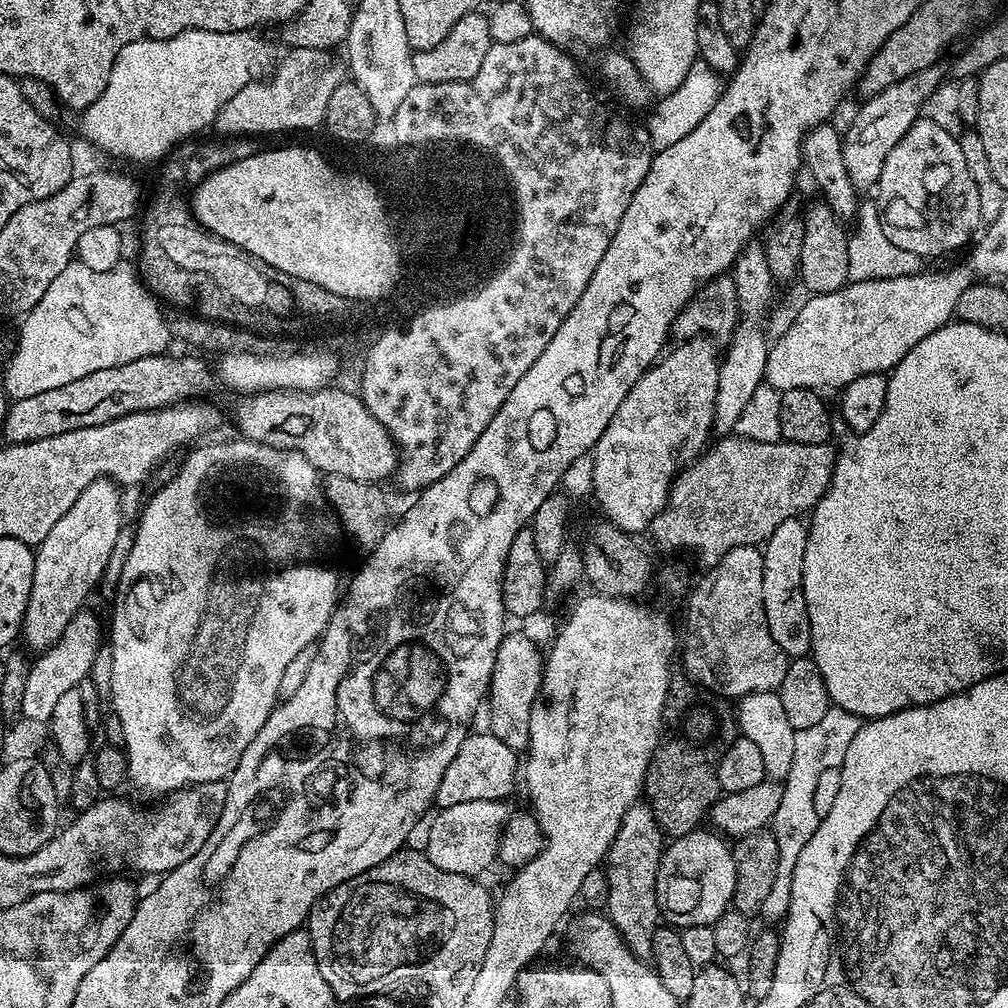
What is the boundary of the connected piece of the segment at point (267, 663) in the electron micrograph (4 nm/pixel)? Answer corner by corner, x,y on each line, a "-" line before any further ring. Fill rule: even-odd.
235,439
229,444
193,447
180,473
151,498
144,508
140,525
135,525
134,548
122,569
120,583
114,588
116,609
112,612
112,708
122,720
122,744
128,753
128,780
155,798
167,797
190,784
227,781
238,766
246,746
254,742
254,734
262,730
266,718
270,718
272,709
280,700
279,687
286,666
302,650
315,645
323,636
336,610
338,593
341,591
340,576
332,565
338,524
330,515
324,499
321,473
295,448
275,448
262,442

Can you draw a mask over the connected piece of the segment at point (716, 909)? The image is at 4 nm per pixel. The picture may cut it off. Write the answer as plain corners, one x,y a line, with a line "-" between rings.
697,830
675,837
658,866
656,893
663,919
677,930
712,926
729,911
736,881
736,857
715,831

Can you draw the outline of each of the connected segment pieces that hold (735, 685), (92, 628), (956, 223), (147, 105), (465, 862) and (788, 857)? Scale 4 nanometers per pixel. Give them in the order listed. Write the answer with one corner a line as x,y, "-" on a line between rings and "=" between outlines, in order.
751,544
732,548
705,572
708,573
697,582
688,600
688,637
682,640
683,675
692,683
725,698
739,698
751,692
776,692
782,686
790,657
781,650
778,642
774,642
774,634
770,634
766,622
762,602
763,551
=
81,610
66,626
61,638
52,648
47,648
31,661
26,691
23,693
23,719
47,723
51,721
58,701
69,690
78,688
79,684
93,675
92,667
96,664
96,655
100,652
100,620
89,610
=
927,118
912,124
894,150
886,154
879,192
883,239
889,245
902,246
902,250
910,250
921,258
940,256
964,243
967,245
982,224
978,186
966,168
957,137
=
191,28
177,36
171,36
165,40
135,40
126,46
122,46
122,50
118,54
118,58
114,62
114,66
110,70
110,78
106,82
106,90
97,98
95,103
89,108
83,109
80,120
80,132
92,144
97,144
104,152
109,152
112,156
125,156
128,160
157,160
163,161
165,157
172,152
177,144
187,141
195,132
200,132
204,127
215,125
216,117
223,109
224,104
235,98
240,90
252,83
254,78
263,77
265,74
273,71
274,65
277,63
278,55
272,49
272,44
262,37
256,36
255,31
247,32
215,32
214,30
198,30
=
475,800
474,802
458,802
458,806
439,809
431,817
432,825
428,828
428,848
426,855
438,870
446,870
450,874
462,874
463,876
479,877
479,872
484,872
498,860
500,851
500,838
504,835
504,826
508,823
510,808
507,808
504,800
=
831,705
826,714
815,725
796,731
794,740
794,762
791,771
782,782
782,800
778,804
772,819
770,830
778,842
777,873
774,874
773,887
762,904
761,917
783,919
790,904
790,888
793,886
793,872
798,862
798,854
820,824
820,816
814,809
814,795
817,781
825,769
844,764
846,751
860,729
862,720
849,711

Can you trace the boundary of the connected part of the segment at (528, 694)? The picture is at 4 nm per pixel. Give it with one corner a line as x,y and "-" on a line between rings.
509,631
498,646
498,654
494,662
492,681
488,683
486,712
488,708
487,731
494,738
499,738
510,746
517,754
528,751
530,742
530,714
540,695
540,687
544,681
546,660
542,648
535,644
524,632

